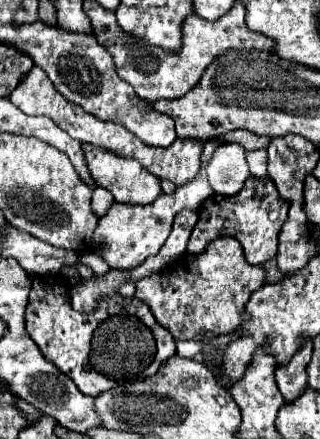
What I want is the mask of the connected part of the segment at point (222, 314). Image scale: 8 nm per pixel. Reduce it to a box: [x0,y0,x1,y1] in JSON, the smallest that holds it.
[136,236,266,340]

